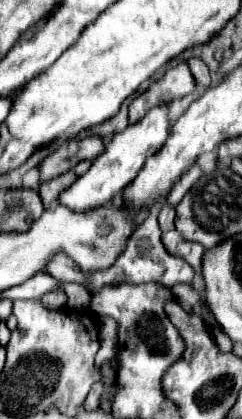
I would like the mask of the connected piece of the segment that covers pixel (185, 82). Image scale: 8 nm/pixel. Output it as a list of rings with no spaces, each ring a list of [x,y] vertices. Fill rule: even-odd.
[[[186,62],[168,68],[166,74],[154,82],[144,94],[140,94],[138,98],[134,98],[128,106],[128,120],[130,124],[138,122],[150,108],[164,104],[168,100],[176,100],[182,98],[186,94],[194,92],[194,78],[190,74],[190,68]]]

